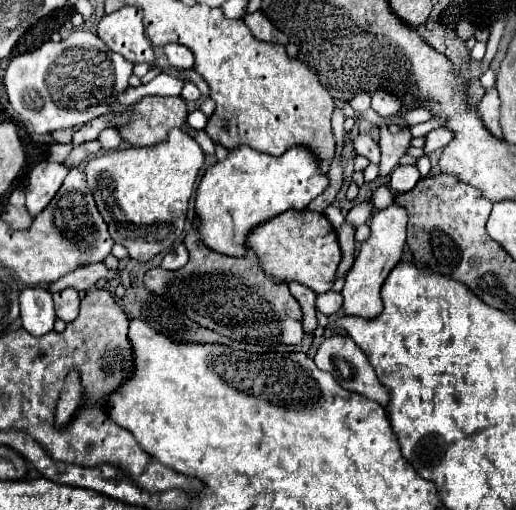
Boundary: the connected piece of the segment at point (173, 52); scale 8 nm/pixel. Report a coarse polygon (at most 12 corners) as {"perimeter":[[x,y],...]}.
{"perimeter":[[165,45],[171,67],[193,67],[193,53],[183,45]]}

